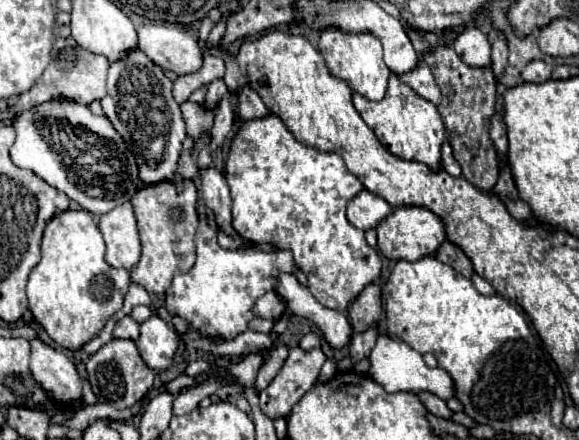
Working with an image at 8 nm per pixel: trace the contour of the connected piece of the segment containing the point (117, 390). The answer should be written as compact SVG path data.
M112 339L104 347L100 347L100 351L96 351L88 359L86 371L98 401L108 403L116 409L132 407L138 399L142 399L152 389L152 383L154 383L154 371L142 361L134 341L126 341L126 339Z

